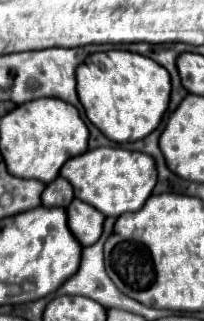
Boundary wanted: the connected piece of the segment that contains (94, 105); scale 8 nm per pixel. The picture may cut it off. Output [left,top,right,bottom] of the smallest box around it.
[76,49,170,141]

